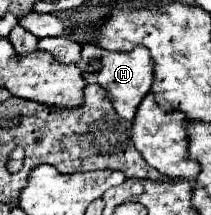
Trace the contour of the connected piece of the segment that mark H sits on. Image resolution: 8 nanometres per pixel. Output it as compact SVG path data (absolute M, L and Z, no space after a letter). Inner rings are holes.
M84 44L76 66L82 70L86 84L98 84L106 90L114 110L126 120L134 118L138 102L150 92L152 86L152 58L144 46L136 46L130 52L110 52L94 44Z

